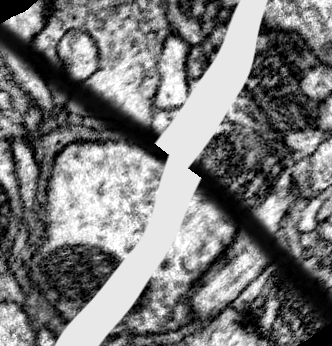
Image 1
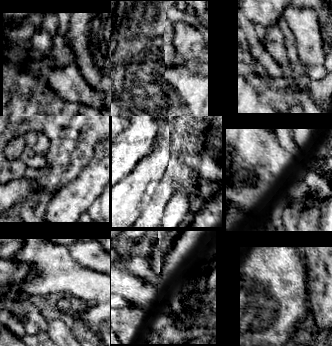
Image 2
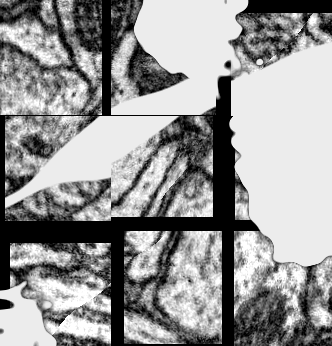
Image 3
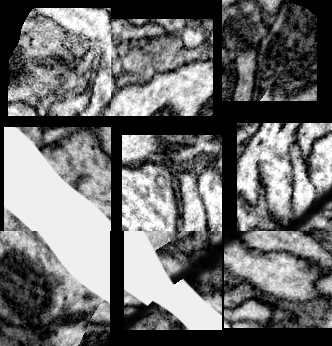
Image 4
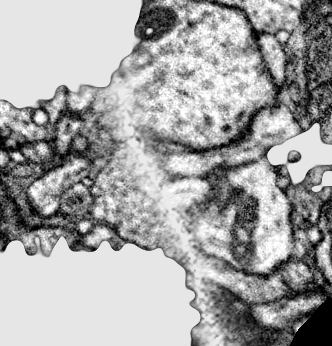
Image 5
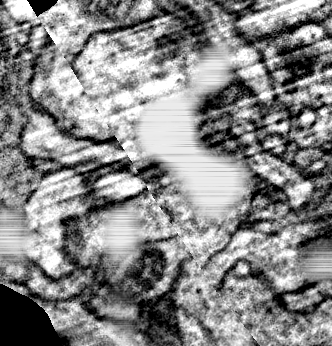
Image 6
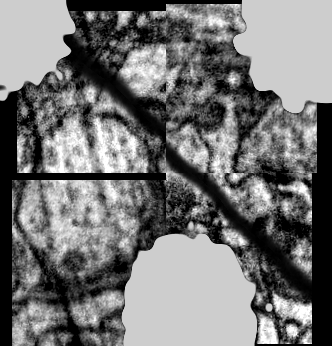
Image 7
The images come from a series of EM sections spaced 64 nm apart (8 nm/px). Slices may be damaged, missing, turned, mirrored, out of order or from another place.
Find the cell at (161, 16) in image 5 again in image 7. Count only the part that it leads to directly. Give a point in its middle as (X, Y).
(87, 192)

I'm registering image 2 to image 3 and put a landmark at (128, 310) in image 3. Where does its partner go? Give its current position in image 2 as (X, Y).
(130, 272)

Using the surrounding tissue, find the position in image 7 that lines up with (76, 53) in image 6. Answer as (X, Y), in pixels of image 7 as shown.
(24, 187)

